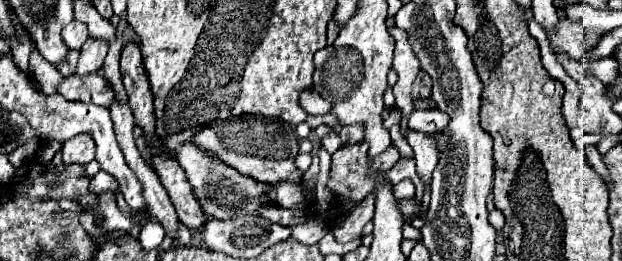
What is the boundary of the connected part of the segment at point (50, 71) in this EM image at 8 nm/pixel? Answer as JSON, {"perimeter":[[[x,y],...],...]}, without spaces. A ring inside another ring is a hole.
{"perimeter":[[[38,49],[32,51],[30,55],[30,77],[36,83],[36,87],[44,93],[56,93],[56,83],[60,83],[62,75],[56,71],[56,67],[52,63],[48,63]]]}

